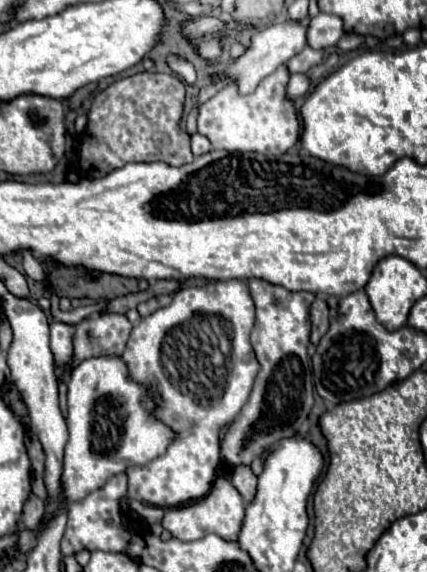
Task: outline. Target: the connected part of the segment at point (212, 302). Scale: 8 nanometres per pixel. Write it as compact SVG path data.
M210 281L200 287L184 287L176 291L168 307L154 311L134 325L122 359L128 363L130 377L134 381L150 385L150 391L162 403L162 409L156 411L156 415L178 433L178 439L170 443L164 457L150 461L150 465L126 471L128 493L132 499L156 507L170 507L194 501L202 497L206 489L210 489L210 481L216 477L216 465L220 463L218 429L220 425L238 417L260 371L260 363L250 345L254 321L254 301L246 281Z

